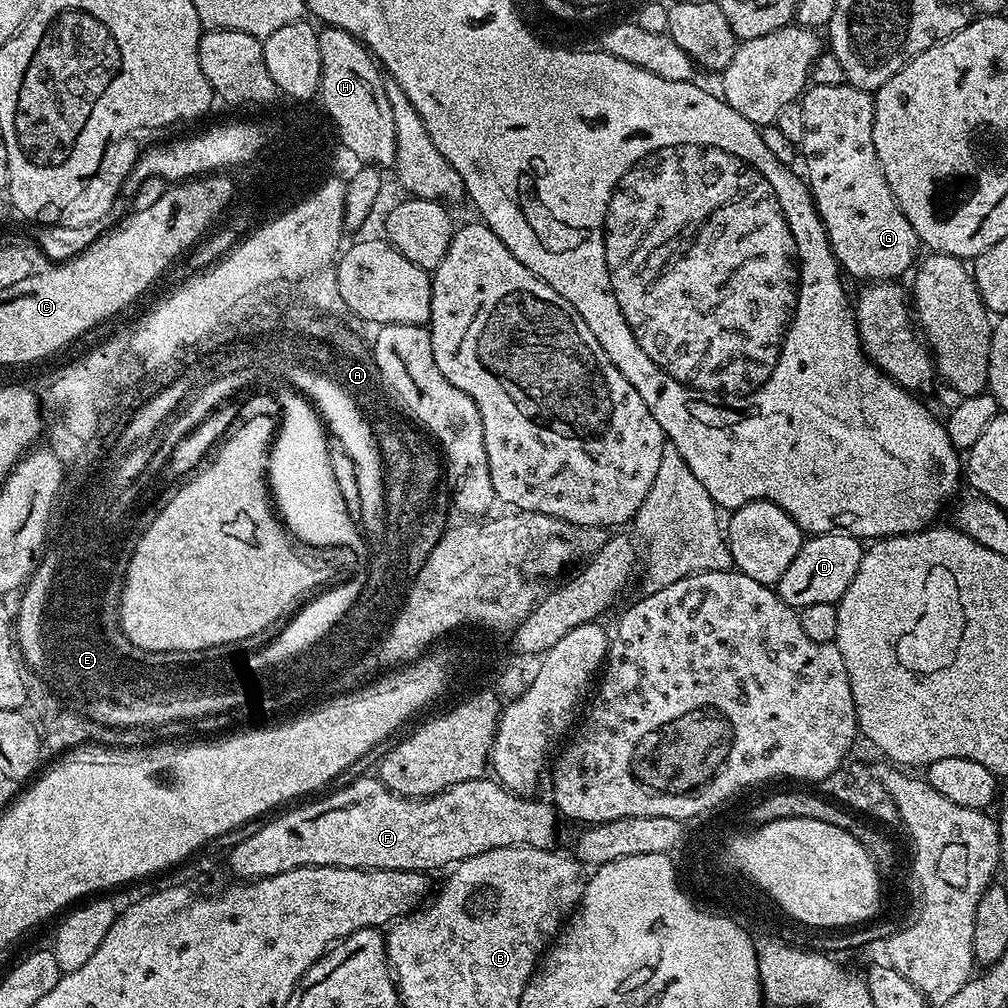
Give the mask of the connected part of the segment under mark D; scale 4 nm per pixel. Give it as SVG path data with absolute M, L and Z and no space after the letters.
M839 530L809 535L798 554L794 554L794 562L790 562L782 578L774 585L776 595L797 610L815 604L836 604L854 578L858 562L862 562L865 549L862 544L860 548L860 544L857 537Z

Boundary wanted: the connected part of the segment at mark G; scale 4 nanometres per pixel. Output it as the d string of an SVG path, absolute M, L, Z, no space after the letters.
M847 82L838 86L812 84L803 93L799 103L806 121L806 134L798 146L802 153L802 164L804 160L804 168L808 171L806 183L812 200L816 203L816 210L820 213L820 220L824 224L837 264L859 282L899 281L899 276L906 275L908 271L909 275L913 271L921 255L922 245L914 226L910 226L910 218L906 218L906 214L898 206L874 150L876 101L873 93L855 88Z

